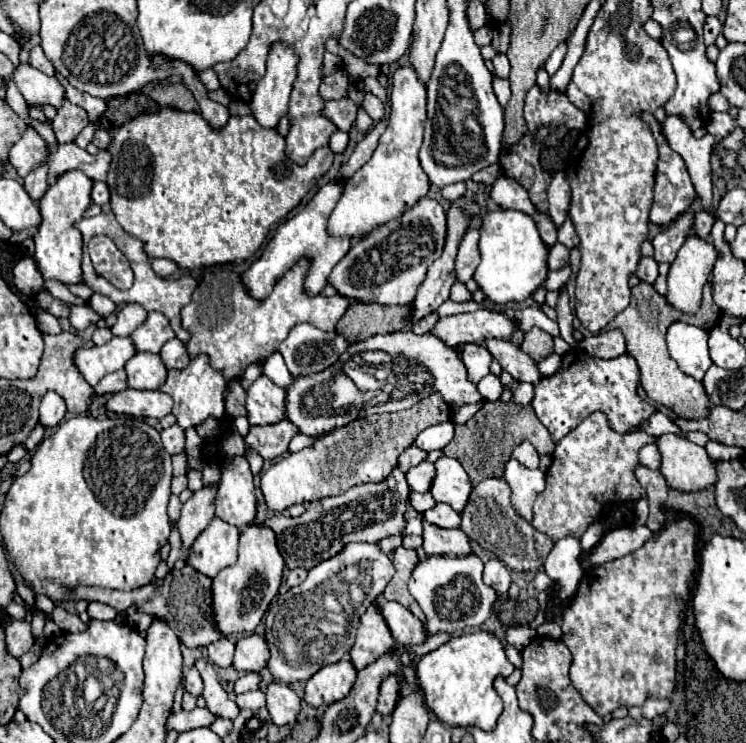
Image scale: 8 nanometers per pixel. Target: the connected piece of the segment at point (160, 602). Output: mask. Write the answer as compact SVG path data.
M189 564L181 570L177 570L177 584L173 580L171 574L165 576L161 586L155 584L147 584L141 586L137 590L131 592L123 592L123 590L109 590L109 588L89 588L89 586L77 586L75 590L75 600L99 600L105 602L109 606L113 606L117 612L123 612L131 606L135 606L139 612L145 612L153 618L161 618L163 622L167 622L175 636L187 646L187 648L199 648L199 646L207 646L215 640L221 638L221 632L217 632L215 620L213 620L213 606L211 606L211 578L203 576L201 572L197 572L195 568L191 568Z

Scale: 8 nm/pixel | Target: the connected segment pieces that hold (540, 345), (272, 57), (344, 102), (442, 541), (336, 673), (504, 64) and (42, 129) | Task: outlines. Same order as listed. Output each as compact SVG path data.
M533 328L531 332L525 334L521 346L519 346L527 356L531 356L535 362L541 362L543 358L551 356L553 354L553 338L539 330L539 328Z
M273 44L267 58L267 72L251 98L255 120L263 128L275 128L287 114L289 94L297 76L297 56L285 44Z
M341 98L341 100L329 100L325 104L325 116L331 118L335 122L335 126L343 132L349 132L349 128L355 122L357 116L357 104L353 104L353 100L349 98Z
M423 522L423 550L427 554L439 554L439 556L469 556L473 554L473 546L469 536L455 530L437 528L433 524Z
M341 660L337 664L329 664L307 680L305 700L313 708L325 708L337 700L343 700L349 694L355 680L357 670L351 662Z
M498 54L492 59L493 65L495 67L495 74L497 76L501 76L501 78L507 80L510 72L510 64L505 56L505 54Z
M31 120L31 126L41 134L41 138L47 142L49 148L55 148L55 136L53 136L53 130L49 124L41 124L41 122L35 122Z

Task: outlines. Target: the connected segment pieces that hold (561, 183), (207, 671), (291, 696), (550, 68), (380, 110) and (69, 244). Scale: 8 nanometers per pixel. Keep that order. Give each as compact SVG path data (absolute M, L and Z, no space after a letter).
M557 172L553 176L553 182L549 184L549 218L553 220L555 228L559 228L569 212L569 204L571 204L571 186L565 180L563 172Z
M197 660L195 662L203 682L205 682L205 690L203 690L203 698L207 702L207 708L221 716L221 718L229 718L229 720L235 720L239 716L239 708L235 702L231 702L227 698L227 692L225 690L219 690L219 680L215 678L215 670L211 664L207 664L205 660Z
M271 682L265 690L265 696L267 696L267 710L277 726L285 724L293 726L297 722L301 700L287 684Z
M559 44L557 50L553 50L553 54L549 56L549 60L545 64L545 70L549 72L549 76L553 76L559 70L559 66L561 66L561 62L565 58L565 52L567 52L567 44Z
M371 93L365 95L362 107L374 121L380 121L384 117L384 103Z
M81 170L65 172L39 202L43 222L33 236L35 240L35 266L39 268L45 280L57 280L61 284L79 284L83 280L81 272L81 232L75 228L77 220L83 218L83 212L91 206L91 188L89 180Z

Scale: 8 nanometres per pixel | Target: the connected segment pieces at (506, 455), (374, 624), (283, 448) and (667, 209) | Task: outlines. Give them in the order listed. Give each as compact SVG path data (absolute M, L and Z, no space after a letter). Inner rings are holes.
M485 402L483 408L463 426L455 426L453 440L443 448L445 456L451 456L461 462L461 466L467 470L473 484L479 484L485 478L501 478L503 468L511 458L511 452L517 444L529 440L539 454L553 456L553 440L549 432L545 432L545 426L533 416L531 404L521 406L513 402Z
M375 600L361 616L355 646L351 648L351 662L357 670L373 664L395 644L385 618L381 616L381 604Z
M281 420L277 424L251 426L249 434L245 436L245 444L257 450L265 460L275 460L287 454L287 446L295 434L297 428L293 428L293 424L287 420Z
M641 112L639 116L641 116L641 120L643 120L645 124L649 124L651 132L653 132L653 136L655 136L655 140L657 140L657 146L659 146L659 160L657 160L655 188L653 188L653 206L651 206L651 212L649 212L649 220L651 220L653 224L667 226L667 224L671 224L679 214L683 214L683 212L689 208L689 204L693 202L693 198L695 198L697 192L695 192L695 186L693 186L693 182L691 182L691 178L689 178L689 172L687 172L687 168L685 168L685 162L681 160L681 156L679 156L675 150L671 150L671 146L667 144L665 136L661 134L659 122L653 118L653 114L651 114L651 112Z

